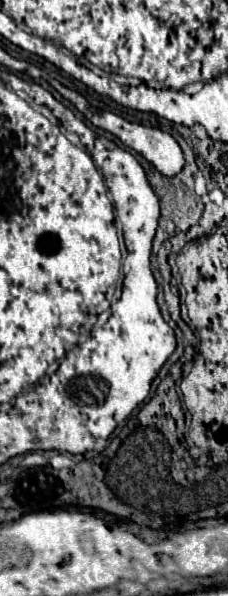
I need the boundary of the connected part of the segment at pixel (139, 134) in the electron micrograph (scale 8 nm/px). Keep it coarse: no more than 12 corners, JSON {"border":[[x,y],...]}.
{"border":[[60,85],[96,127],[116,135],[162,175],[184,169],[172,135],[128,123],[114,113],[92,111],[82,95]]}

